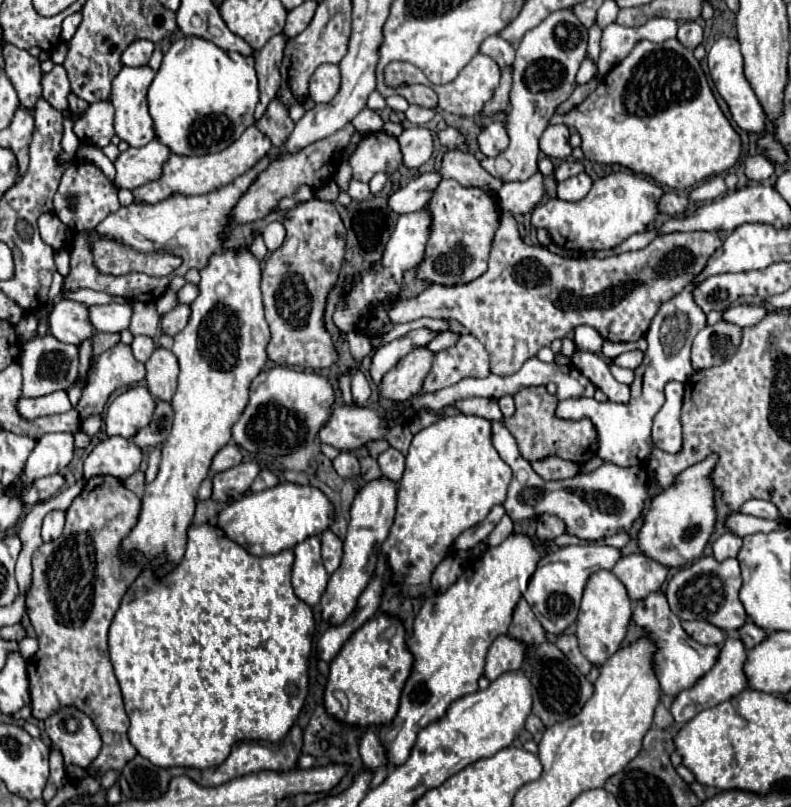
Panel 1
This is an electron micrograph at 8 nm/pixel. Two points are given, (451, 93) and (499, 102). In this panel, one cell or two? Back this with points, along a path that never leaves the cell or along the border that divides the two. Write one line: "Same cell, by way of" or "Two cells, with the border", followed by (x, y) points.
Two cells, with the border (481, 115), (484, 106), (493, 98), (495, 91), (499, 88), (502, 70)

